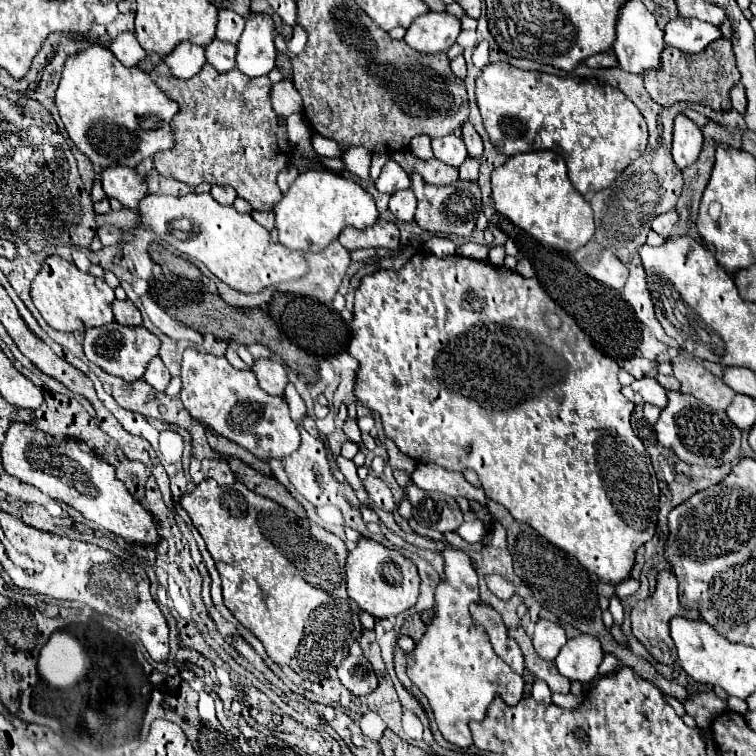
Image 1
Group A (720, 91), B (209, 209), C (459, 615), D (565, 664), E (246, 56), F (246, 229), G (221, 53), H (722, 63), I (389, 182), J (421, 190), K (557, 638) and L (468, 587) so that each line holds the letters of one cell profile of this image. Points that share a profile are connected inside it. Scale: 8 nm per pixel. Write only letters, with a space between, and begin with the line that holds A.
A H
B F
C L
D
E
G
I
J
K

